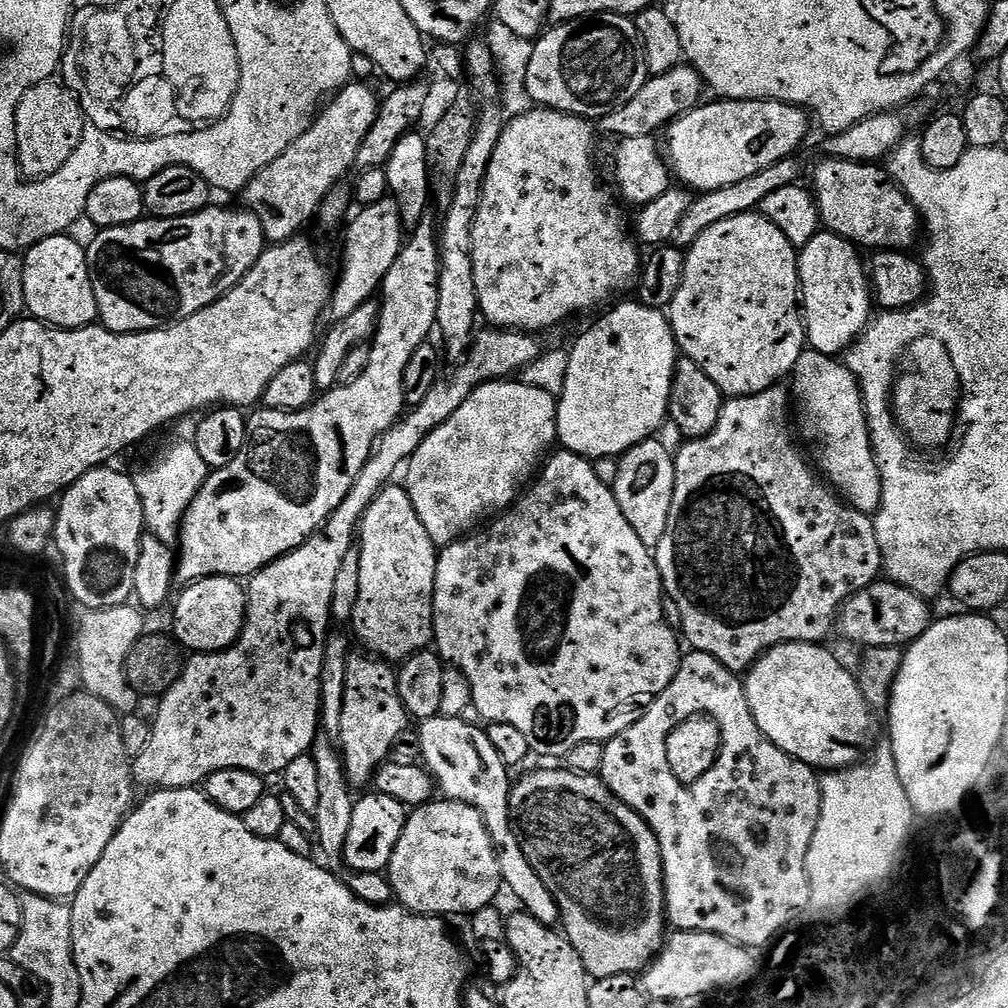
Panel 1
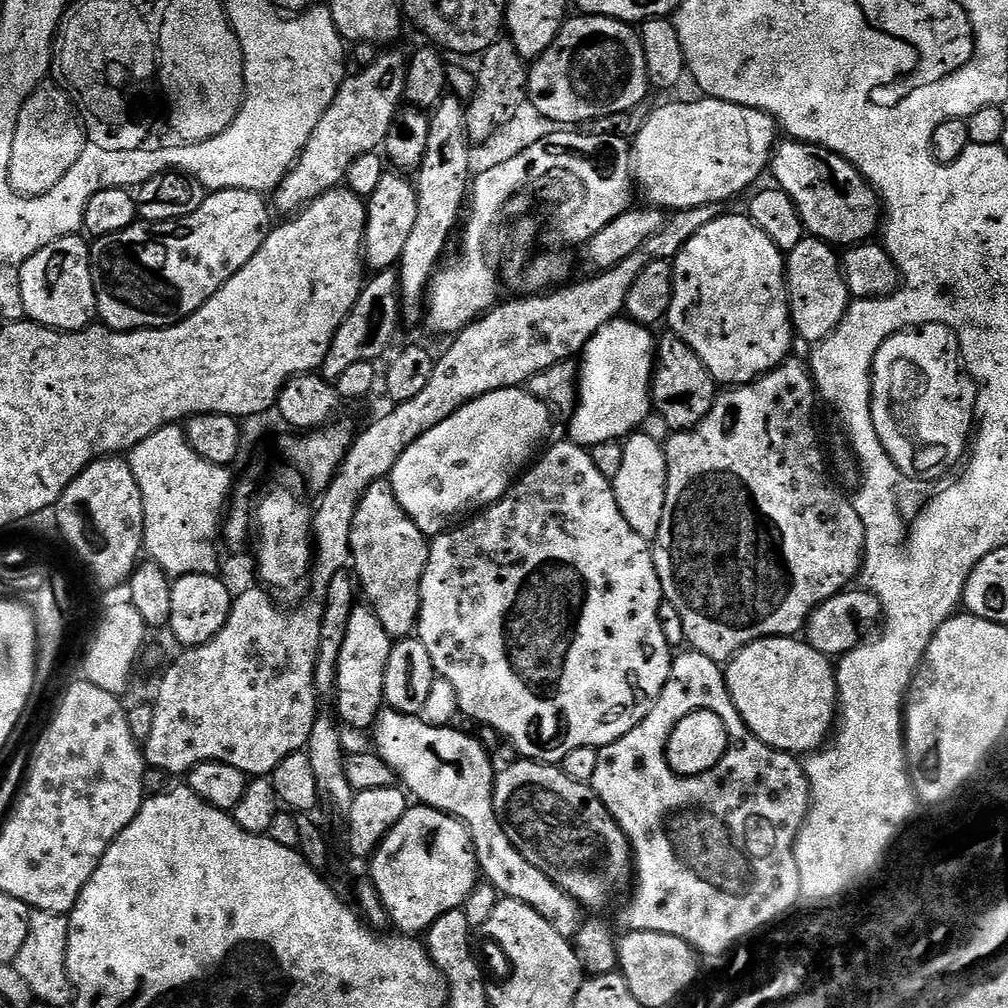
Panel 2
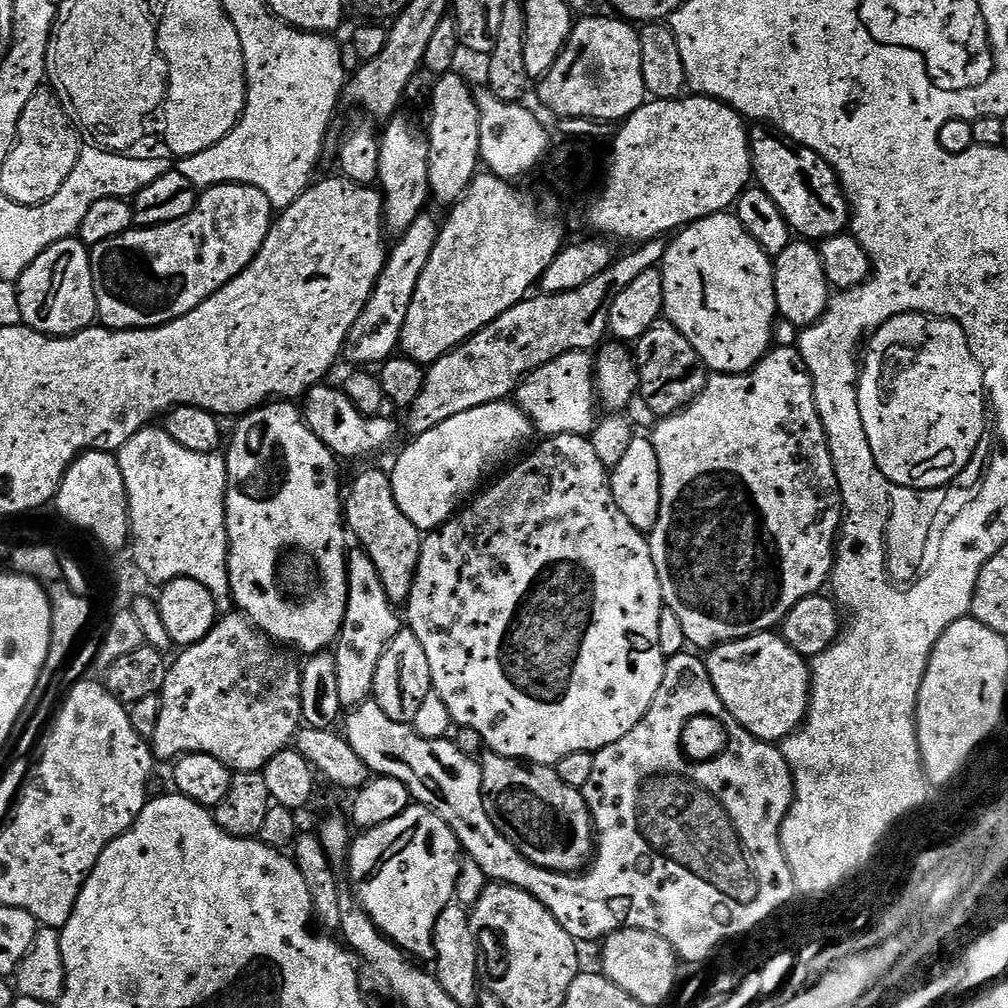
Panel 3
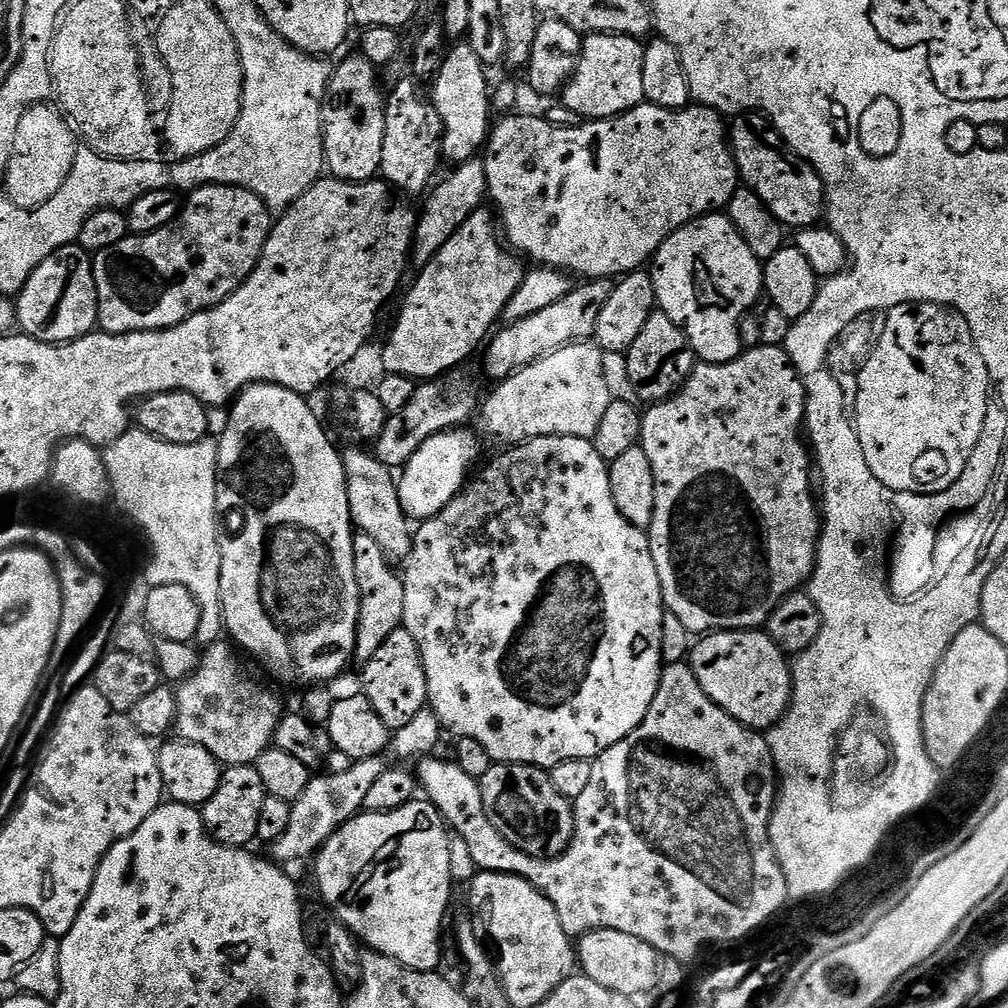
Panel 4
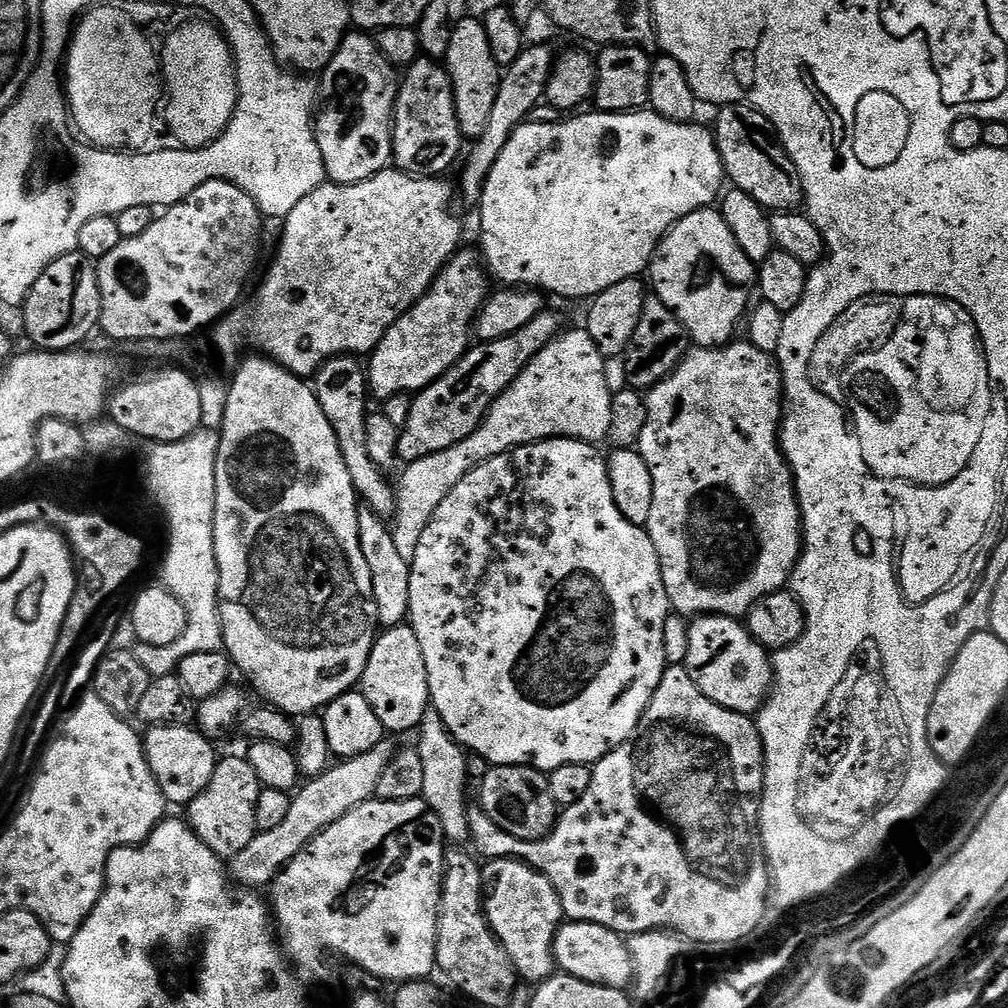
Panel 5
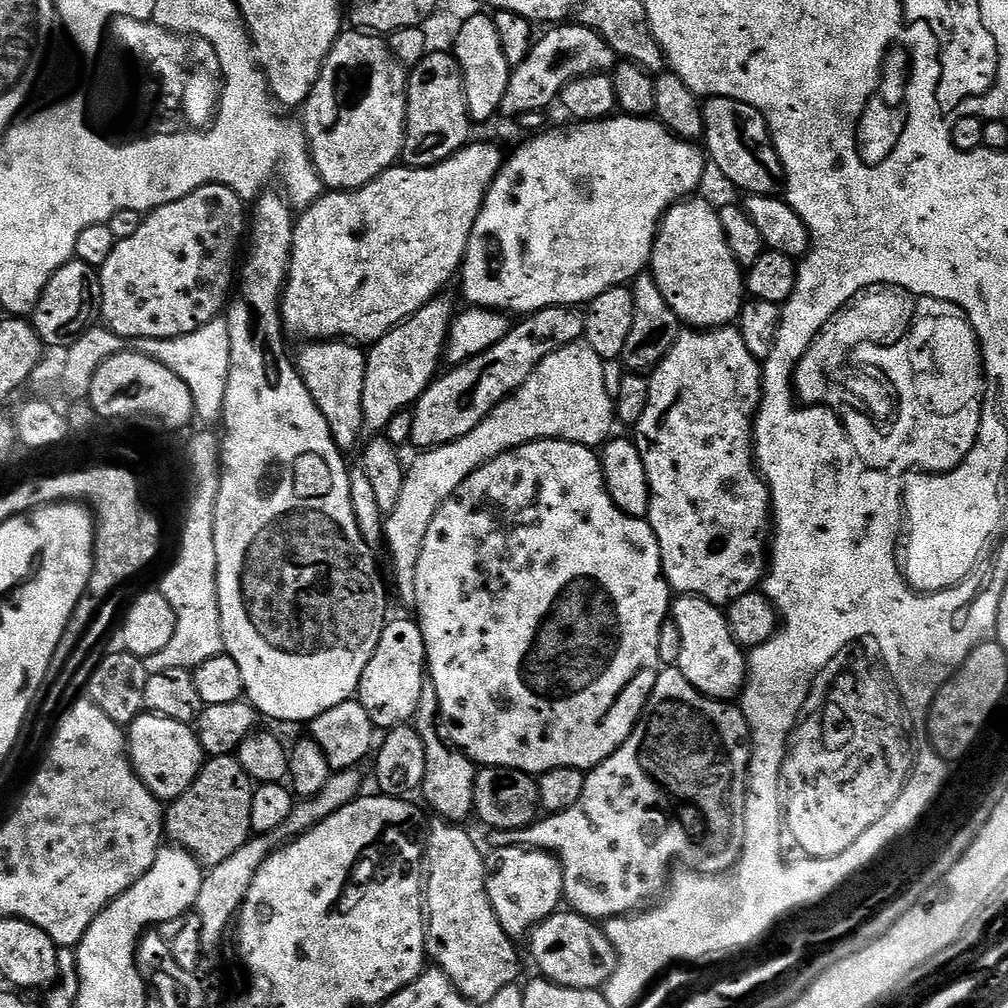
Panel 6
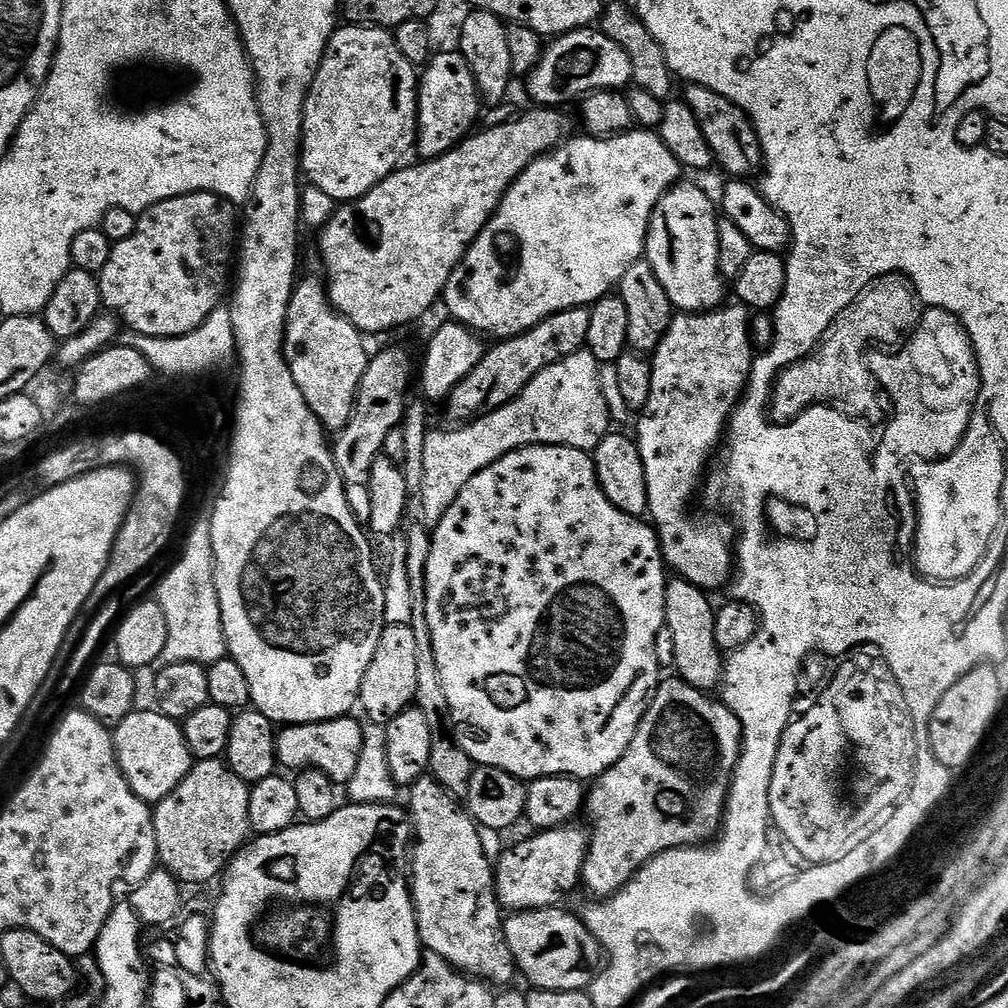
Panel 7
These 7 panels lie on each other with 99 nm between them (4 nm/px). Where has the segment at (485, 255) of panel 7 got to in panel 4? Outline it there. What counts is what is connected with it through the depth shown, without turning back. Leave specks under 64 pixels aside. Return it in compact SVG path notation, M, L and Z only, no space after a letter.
M645 102L610 120L589 120L573 128L551 124L543 115L512 115L516 114L505 115L508 116L505 120L497 119L493 123L488 134L488 143L482 152L488 179L488 196L491 203L492 200L496 203L495 211L498 213L498 220L502 225L506 240L506 235L508 235L507 243L521 257L529 261L530 259L537 260L534 261L537 265L559 269L573 277L584 276L580 278L585 281L623 278L629 272L643 269L656 255L665 238L677 232L682 225L690 223L691 220L699 220L701 216L715 213L717 210L727 209L730 198L736 193L738 187L736 160L732 156L726 120L724 124L723 118L720 117L723 115L717 109L689 106L671 112L662 106L654 106Z

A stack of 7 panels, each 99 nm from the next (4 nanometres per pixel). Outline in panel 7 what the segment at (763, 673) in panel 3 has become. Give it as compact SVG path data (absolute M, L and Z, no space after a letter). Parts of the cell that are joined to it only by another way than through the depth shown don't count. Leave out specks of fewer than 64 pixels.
M672 578L664 589L664 622L674 634L675 671L679 679L701 690L712 690L724 678L725 657L714 640L714 604L707 600L705 589L689 580Z

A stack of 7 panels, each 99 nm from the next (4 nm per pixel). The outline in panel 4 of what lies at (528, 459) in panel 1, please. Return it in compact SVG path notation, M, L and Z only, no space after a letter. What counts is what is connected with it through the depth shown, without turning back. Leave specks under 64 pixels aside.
M467 427L451 428L448 432L439 432L426 438L426 442L422 442L422 446L418 446L418 454L414 454L414 458L410 458L410 462L405 464L399 473L400 501L405 514L413 521L423 522L438 515L464 489L465 483L473 471L472 463L480 456L481 437L475 431L473 431L474 433L468 431Z

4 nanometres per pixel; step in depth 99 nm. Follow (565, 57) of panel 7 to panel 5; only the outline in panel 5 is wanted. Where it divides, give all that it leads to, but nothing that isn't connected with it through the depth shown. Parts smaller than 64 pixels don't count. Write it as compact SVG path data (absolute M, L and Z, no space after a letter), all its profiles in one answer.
M536 44L525 47L520 57L509 68L503 69L500 85L498 86L498 98L494 98L494 107L490 109L490 119L482 134L478 134L471 141L472 149L467 149L466 159L463 161L464 173L458 180L458 196L472 206L479 205L482 198L482 190L488 181L490 170L494 162L498 162L498 154L502 154L502 146L510 138L510 134L531 117L536 106L544 100L544 87L548 85L548 75L552 72L554 52L551 52L544 44Z

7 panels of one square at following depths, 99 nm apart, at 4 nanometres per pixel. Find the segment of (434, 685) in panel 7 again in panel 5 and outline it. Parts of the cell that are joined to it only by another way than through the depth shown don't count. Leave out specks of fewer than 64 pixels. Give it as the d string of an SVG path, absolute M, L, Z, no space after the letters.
M431 723L420 725L418 732L420 744L418 751L422 758L422 790L421 797L428 804L429 810L435 814L444 831L445 841L452 846L464 846L471 841L468 829L468 809L470 801L464 795L468 792L468 760L465 749L461 748L443 727L431 728Z

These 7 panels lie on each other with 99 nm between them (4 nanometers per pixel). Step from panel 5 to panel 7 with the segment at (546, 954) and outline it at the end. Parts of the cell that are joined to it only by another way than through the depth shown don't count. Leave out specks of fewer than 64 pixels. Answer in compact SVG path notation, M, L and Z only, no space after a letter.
M577 826L562 828L549 828L537 831L536 836L528 836L525 840L517 842L513 848L505 847L500 853L500 859L495 861L496 874L496 899L499 900L501 909L509 913L534 908L555 908L563 905L564 899L571 894L581 883L584 874L584 863L588 853L589 833Z

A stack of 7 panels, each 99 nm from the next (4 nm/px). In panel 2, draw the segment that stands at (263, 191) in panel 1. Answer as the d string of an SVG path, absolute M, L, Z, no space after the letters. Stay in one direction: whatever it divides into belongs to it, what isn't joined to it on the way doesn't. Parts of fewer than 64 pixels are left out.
M396 50L377 55L374 66L353 71L336 92L334 102L322 114L322 122L314 126L310 142L286 178L274 193L274 208L284 214L295 214L313 204L323 192L345 183L350 166L358 158L376 152L385 143L396 113L402 107L408 65L406 56Z

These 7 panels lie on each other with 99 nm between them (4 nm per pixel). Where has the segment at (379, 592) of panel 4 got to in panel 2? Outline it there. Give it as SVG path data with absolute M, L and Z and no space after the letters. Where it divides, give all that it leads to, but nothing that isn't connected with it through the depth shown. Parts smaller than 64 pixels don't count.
M357 603L350 614L346 640L342 643L342 650L338 655L337 682L334 693L337 708L335 711L345 725L348 723L352 728L371 729L376 719L380 717L385 707L384 671L393 643L393 636L386 634L382 622L378 622L376 612L367 603Z

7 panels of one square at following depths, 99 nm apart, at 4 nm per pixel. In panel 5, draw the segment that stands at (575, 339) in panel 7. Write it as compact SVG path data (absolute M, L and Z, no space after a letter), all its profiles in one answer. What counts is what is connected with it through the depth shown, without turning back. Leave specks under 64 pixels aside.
M543 310L520 330L510 333L508 337L501 340L486 341L477 343L469 347L464 357L459 360L446 374L442 374L428 388L415 393L412 396L410 406L410 418L406 418L406 426L399 429L400 437L396 447L396 455L405 465L418 462L419 459L426 458L427 455L438 454L439 451L446 450L463 439L469 438L479 428L479 424L484 420L495 400L511 386L513 382L522 374L528 363L535 358L549 343L561 335L560 316L556 312Z

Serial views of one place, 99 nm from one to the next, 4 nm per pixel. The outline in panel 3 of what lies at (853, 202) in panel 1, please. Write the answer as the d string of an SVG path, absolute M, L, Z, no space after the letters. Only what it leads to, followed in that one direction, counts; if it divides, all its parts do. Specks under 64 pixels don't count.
M764 126L751 129L750 143L752 145L752 175L755 183L763 192L770 194L770 198L774 198L774 206L782 210L786 222L792 227L797 237L809 242L819 242L831 236L839 236L849 227L848 197L844 195L840 179L836 177L836 171L829 166L826 158L814 154L814 150L804 148L801 144L793 144L783 135Z

